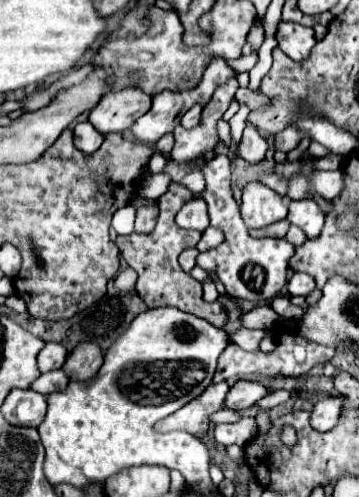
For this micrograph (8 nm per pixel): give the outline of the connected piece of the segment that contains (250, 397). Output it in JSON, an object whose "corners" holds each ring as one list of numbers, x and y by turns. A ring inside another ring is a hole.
{"corners":[[237,380,225,398,225,406,231,410,251,408,259,398,267,394,267,388,257,380]]}

